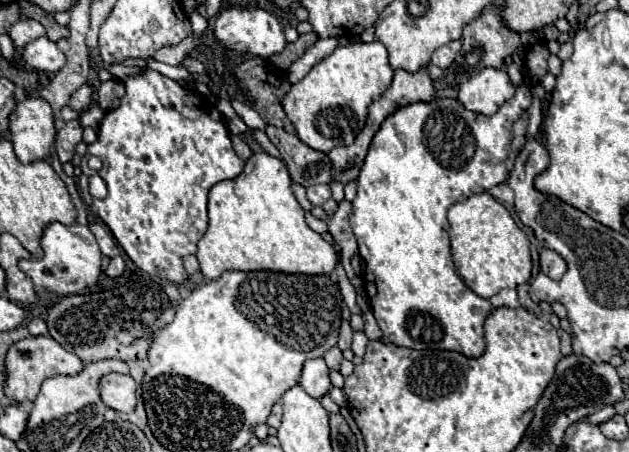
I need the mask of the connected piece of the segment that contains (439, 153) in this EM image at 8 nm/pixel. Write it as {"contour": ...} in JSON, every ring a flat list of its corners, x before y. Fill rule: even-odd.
{"contour":[[521,84,517,94,507,100,493,116,469,112,459,100,443,98,433,102,415,102,399,108,385,118,373,136,365,164,357,178,357,196,351,202,351,228,359,242,359,256,365,262,361,274,375,320,395,346,413,350,455,350,467,358,479,358,485,350,484,322,493,304,475,292,457,274,447,234,449,206,471,194,485,192,501,184,507,176,507,156,513,140,513,122,529,108,531,86]]}

